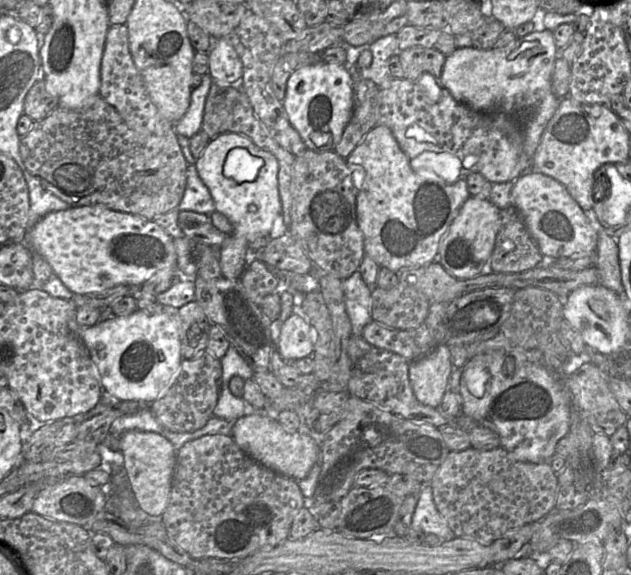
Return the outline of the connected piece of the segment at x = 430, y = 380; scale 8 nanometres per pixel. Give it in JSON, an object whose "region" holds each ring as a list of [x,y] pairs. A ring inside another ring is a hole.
{"region":[[[439,344],[426,355],[410,362],[409,380],[417,400],[433,408],[439,407],[449,389],[453,369],[447,344]]]}

